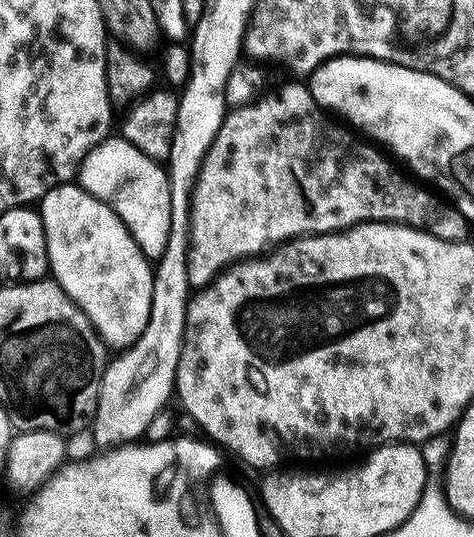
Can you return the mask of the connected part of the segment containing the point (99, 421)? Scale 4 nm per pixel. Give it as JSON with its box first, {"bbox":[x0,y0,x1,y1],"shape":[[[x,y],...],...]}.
{"bbox":[91,196,191,450],"shape":[[[177,196],[171,197],[171,232],[168,235],[167,250],[163,253],[160,259],[157,261],[157,265],[154,267],[153,280],[152,280],[152,302],[151,302],[151,314],[148,316],[147,326],[144,327],[143,334],[136,340],[132,347],[124,349],[121,353],[118,353],[117,358],[113,357],[108,361],[106,365],[104,376],[100,382],[100,394],[96,404],[96,414],[93,416],[93,423],[91,425],[91,433],[93,432],[93,440],[99,445],[100,449],[108,450],[114,447],[120,447],[127,443],[134,443],[138,441],[143,435],[149,422],[153,420],[156,413],[164,409],[167,404],[167,400],[174,393],[176,387],[177,370],[179,362],[179,354],[182,348],[182,339],[185,337],[185,322],[186,322],[186,306],[188,304],[189,297],[191,295],[191,289],[189,287],[189,279],[187,278],[187,260],[189,249],[189,209],[191,204],[177,204]]]}

